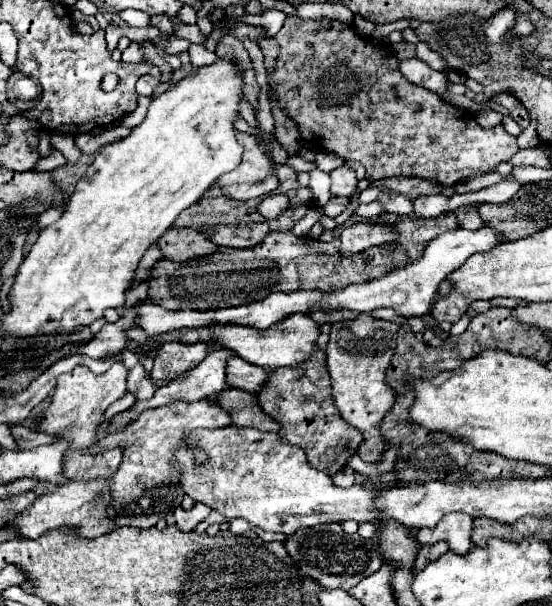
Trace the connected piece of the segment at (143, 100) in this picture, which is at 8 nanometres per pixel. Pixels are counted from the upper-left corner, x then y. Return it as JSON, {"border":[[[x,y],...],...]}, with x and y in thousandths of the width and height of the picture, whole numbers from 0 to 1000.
{"border":[[[252,158],[248,178],[236,188],[226,190],[217,198],[217,205],[237,213],[250,208],[264,193],[274,160]]]}

